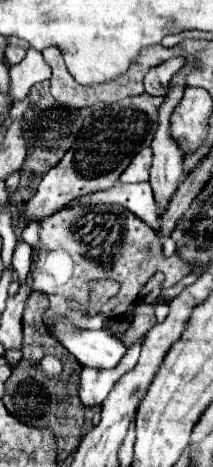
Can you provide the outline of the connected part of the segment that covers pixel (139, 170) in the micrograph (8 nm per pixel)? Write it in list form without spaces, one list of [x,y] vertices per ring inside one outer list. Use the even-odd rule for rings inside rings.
[[[151,149],[139,151],[133,159],[133,163],[123,171],[123,175],[119,177],[121,183],[141,183],[141,181],[149,181],[149,167],[151,167]]]

